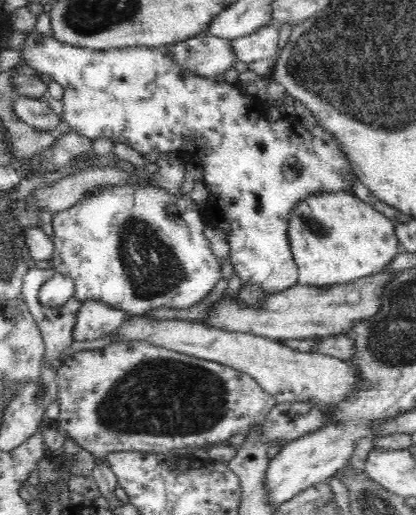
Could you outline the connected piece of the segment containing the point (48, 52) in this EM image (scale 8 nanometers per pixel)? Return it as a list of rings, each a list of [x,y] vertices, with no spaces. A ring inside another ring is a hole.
[[[31,30],[27,34],[25,46],[20,52],[22,53],[23,63],[24,66],[23,69],[32,67],[39,73],[40,77],[45,77],[49,80],[55,80],[55,82],[58,82],[61,84],[61,87],[65,89],[64,96],[63,96],[63,105],[65,110],[63,110],[62,114],[62,120],[67,122],[69,126],[72,128],[72,130],[80,135],[87,136],[87,138],[95,140],[96,138],[111,138],[116,139],[119,142],[123,142],[127,145],[129,145],[131,148],[135,149],[137,152],[139,152],[141,155],[147,154],[149,151],[156,150],[157,152],[164,152],[164,153],[170,153],[171,151],[179,151],[181,154],[190,158],[190,160],[196,160],[198,163],[201,163],[203,165],[204,174],[203,179],[205,181],[205,184],[209,187],[209,196],[207,198],[207,202],[205,203],[206,208],[206,215],[209,219],[209,222],[212,223],[213,226],[217,227],[218,229],[221,229],[228,238],[229,246],[230,246],[230,259],[233,265],[234,274],[237,274],[239,276],[239,280],[241,280],[242,284],[258,284],[259,288],[261,290],[264,290],[266,294],[273,294],[275,292],[283,292],[286,288],[291,288],[292,286],[295,286],[295,284],[298,283],[298,268],[295,264],[295,259],[293,258],[293,253],[291,252],[291,245],[289,242],[289,233],[287,233],[287,228],[289,228],[289,214],[291,214],[291,211],[301,200],[305,200],[305,196],[311,196],[311,194],[317,194],[317,192],[339,192],[341,190],[345,191],[353,191],[353,180],[355,180],[356,175],[353,173],[352,167],[350,166],[350,161],[348,160],[348,157],[345,155],[345,151],[341,149],[341,145],[339,145],[339,141],[337,141],[337,137],[331,133],[331,131],[323,128],[323,126],[319,125],[319,123],[315,123],[312,127],[312,129],[301,131],[299,129],[299,126],[296,122],[296,120],[292,117],[283,116],[281,119],[277,120],[276,122],[269,122],[267,121],[265,117],[265,107],[266,102],[261,101],[259,98],[250,96],[249,94],[243,93],[237,89],[236,84],[234,83],[227,83],[226,81],[217,83],[215,79],[209,79],[205,78],[203,76],[192,76],[191,73],[188,71],[183,71],[179,65],[173,63],[173,57],[169,55],[169,51],[167,51],[167,46],[163,47],[127,47],[127,48],[110,48],[110,50],[105,51],[93,51],[86,48],[79,48],[79,47],[71,47],[65,44],[62,44],[59,42],[59,40],[56,40],[53,36],[45,37],[43,35],[39,35],[37,33],[37,30]]]

